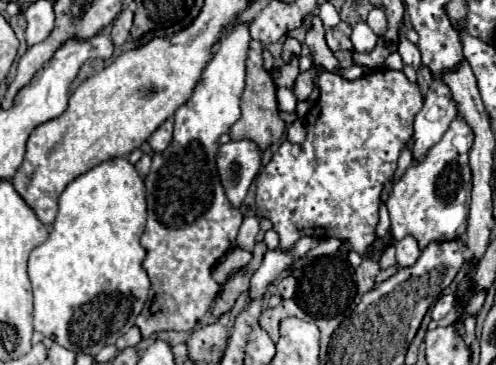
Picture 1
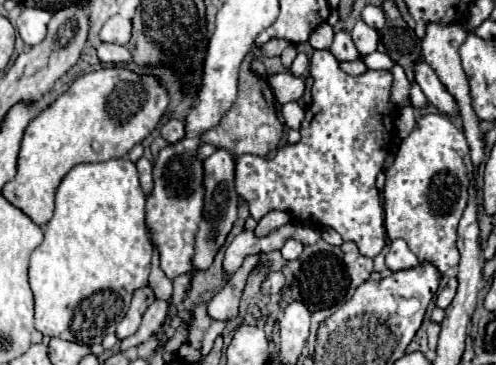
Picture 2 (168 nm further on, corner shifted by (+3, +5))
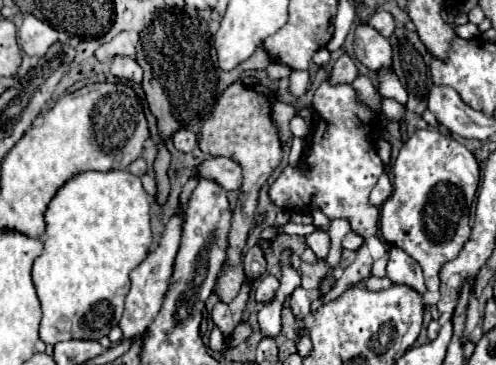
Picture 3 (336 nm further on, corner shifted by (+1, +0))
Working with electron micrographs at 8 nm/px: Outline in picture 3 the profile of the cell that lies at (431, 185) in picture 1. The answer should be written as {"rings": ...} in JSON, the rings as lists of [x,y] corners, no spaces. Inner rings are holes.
{"rings":[[[435,127],[415,131],[401,147],[395,163],[393,163],[393,193],[381,207],[381,233],[389,245],[401,247],[409,257],[413,257],[425,275],[425,285],[429,291],[439,291],[439,271],[443,263],[457,259],[463,243],[471,239],[469,227],[469,211],[479,187],[479,163],[475,155],[457,143],[455,139],[447,137]]]}

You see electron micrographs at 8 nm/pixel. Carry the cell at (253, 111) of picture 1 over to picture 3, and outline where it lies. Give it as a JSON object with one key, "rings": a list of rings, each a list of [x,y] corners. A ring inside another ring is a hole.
{"rings":[[[235,81],[231,87],[225,89],[221,99],[217,101],[211,117],[201,125],[201,139],[199,149],[209,155],[223,155],[231,157],[243,167],[243,185],[237,209],[233,211],[231,219],[231,231],[229,231],[229,247],[227,247],[227,267],[221,271],[217,279],[217,293],[221,301],[229,303],[241,289],[241,283],[245,281],[243,267],[241,267],[241,249],[247,241],[249,229],[253,225],[255,207],[257,207],[257,195],[261,185],[269,179],[273,169],[281,163],[281,141],[277,127],[271,117],[271,101],[267,95],[255,91],[253,87],[243,85],[241,81]]]}

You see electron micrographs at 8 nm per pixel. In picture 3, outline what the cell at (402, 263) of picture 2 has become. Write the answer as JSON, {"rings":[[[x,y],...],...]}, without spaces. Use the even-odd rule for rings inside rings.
{"rings":[[[391,247],[391,257],[387,263],[387,277],[397,285],[409,285],[419,293],[425,293],[423,271],[415,259],[411,259],[403,249]]]}

